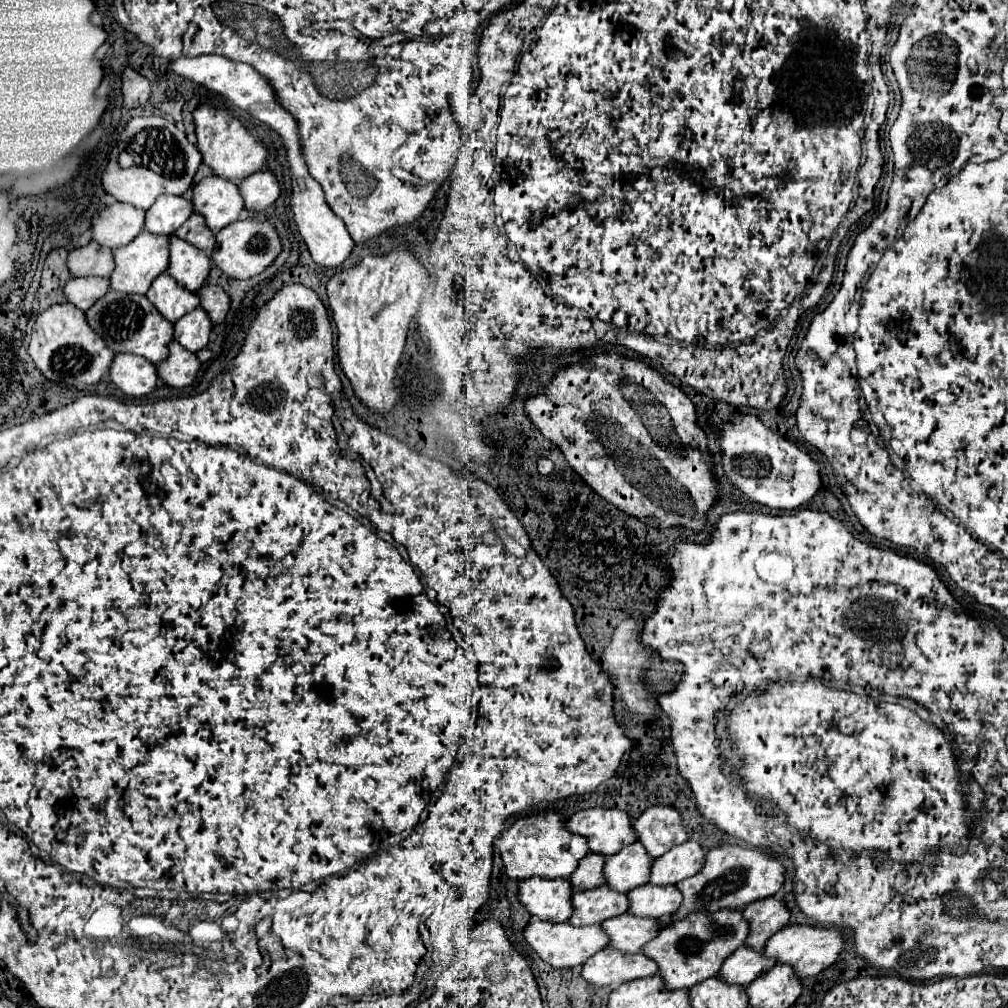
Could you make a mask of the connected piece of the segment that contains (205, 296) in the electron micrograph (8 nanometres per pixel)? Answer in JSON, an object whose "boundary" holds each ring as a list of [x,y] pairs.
{"boundary":[[[205,285],[201,291],[201,307],[209,313],[213,323],[221,323],[227,317],[231,299],[229,295],[223,291],[221,285]]]}

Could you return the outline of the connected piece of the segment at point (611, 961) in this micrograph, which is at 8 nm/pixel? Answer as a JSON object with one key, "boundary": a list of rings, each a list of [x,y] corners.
{"boundary":[[[605,947],[597,951],[583,965],[583,979],[587,979],[597,987],[611,985],[613,989],[617,989],[627,981],[639,977],[651,977],[655,973],[657,973],[657,965],[653,965],[653,961],[649,961],[643,953],[629,955],[613,947]]]}

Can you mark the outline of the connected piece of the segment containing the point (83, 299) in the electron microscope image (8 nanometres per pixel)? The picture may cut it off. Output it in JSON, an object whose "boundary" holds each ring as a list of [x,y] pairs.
{"boundary":[[[75,277],[65,285],[65,295],[69,303],[87,311],[109,289],[111,289],[111,283],[105,277]]]}

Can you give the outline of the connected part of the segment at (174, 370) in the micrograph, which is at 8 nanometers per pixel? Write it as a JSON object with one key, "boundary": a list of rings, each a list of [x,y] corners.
{"boundary":[[[177,341],[169,343],[169,357],[157,365],[159,379],[169,387],[189,387],[199,371],[201,363],[195,353],[189,353]]]}

